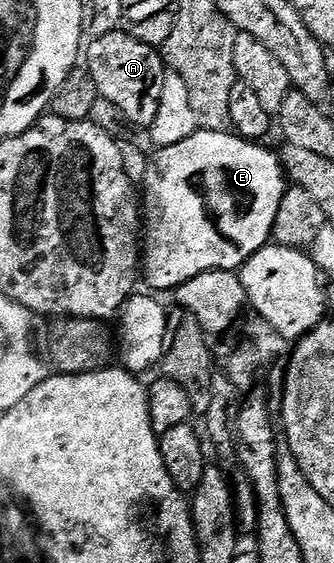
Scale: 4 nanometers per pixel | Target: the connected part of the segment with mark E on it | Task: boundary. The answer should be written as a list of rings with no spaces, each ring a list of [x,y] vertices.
[[[197,130],[184,141],[175,145],[159,148],[148,160],[147,173],[142,184],[142,277],[151,286],[151,290],[160,292],[175,290],[186,281],[203,271],[239,270],[254,253],[269,246],[274,229],[274,217],[278,217],[278,205],[286,190],[286,174],[281,156],[276,151],[267,151],[259,142],[241,138],[233,132]]]

